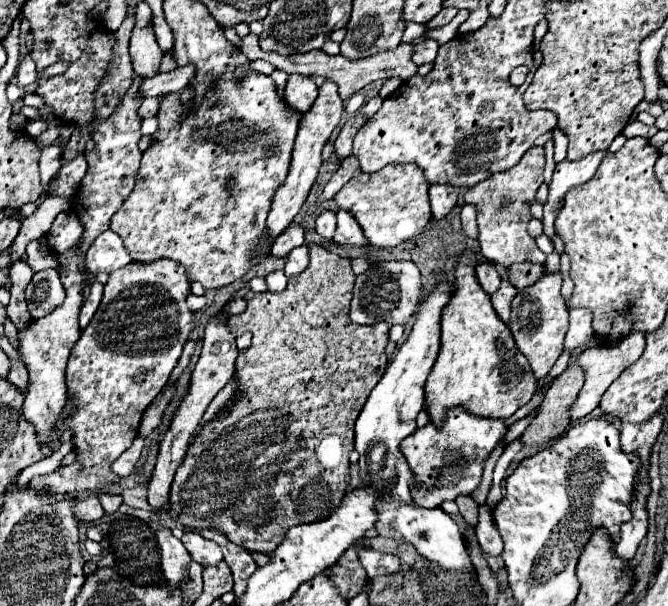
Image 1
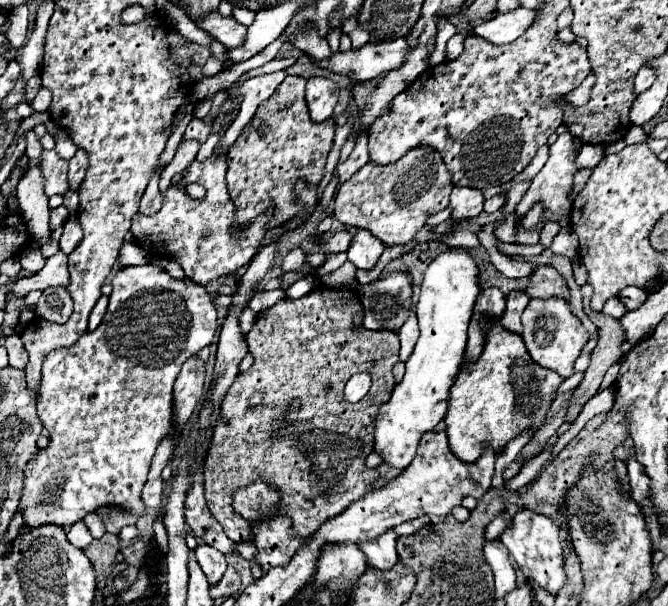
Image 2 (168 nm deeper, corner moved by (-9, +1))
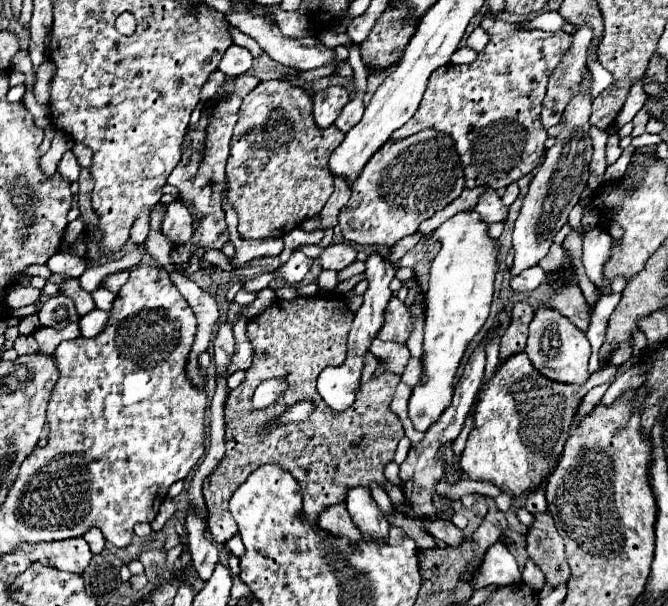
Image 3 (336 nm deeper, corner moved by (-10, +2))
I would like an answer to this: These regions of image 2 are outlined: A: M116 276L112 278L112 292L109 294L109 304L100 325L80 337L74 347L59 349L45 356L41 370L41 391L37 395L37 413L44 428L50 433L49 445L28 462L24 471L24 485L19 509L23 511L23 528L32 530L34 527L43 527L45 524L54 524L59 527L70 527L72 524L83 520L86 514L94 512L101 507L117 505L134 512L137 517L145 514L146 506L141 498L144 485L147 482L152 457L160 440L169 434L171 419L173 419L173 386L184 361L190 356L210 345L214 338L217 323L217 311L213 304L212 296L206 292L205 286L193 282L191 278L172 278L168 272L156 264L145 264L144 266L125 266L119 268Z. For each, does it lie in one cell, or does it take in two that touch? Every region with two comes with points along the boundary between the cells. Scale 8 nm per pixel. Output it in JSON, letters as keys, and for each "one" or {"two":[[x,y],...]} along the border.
{"A":"one"}

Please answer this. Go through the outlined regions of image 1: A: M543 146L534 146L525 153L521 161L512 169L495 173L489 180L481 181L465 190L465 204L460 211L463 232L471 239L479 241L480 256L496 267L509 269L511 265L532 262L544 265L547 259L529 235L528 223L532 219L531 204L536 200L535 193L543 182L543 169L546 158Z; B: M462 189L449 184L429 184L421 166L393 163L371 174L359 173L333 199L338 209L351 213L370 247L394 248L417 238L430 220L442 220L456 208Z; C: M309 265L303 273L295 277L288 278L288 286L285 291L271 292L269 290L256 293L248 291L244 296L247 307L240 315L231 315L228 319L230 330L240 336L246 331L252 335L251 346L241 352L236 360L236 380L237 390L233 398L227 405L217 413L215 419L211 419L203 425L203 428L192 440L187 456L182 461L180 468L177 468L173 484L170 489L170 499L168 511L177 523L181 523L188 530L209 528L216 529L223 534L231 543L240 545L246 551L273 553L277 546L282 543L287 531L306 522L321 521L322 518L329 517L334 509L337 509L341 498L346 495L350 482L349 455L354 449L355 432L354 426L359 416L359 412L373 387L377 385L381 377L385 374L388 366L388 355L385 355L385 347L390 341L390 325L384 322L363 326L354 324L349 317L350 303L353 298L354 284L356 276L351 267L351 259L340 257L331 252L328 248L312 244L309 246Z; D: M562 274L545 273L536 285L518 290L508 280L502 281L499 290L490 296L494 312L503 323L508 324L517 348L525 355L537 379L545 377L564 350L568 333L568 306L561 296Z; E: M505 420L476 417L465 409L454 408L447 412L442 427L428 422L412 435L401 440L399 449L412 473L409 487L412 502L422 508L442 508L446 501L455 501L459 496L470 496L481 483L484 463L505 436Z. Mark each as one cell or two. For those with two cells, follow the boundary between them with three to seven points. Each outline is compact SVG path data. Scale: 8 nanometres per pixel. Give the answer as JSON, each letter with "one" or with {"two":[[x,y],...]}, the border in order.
{"A":{"two":[[467,204],[472,204],[477,211],[476,238]]},"B":{"two":[[430,184],[428,197],[432,219]]},"C":"one","D":{"two":[[519,290],[511,302],[508,324]]},"E":"one"}

